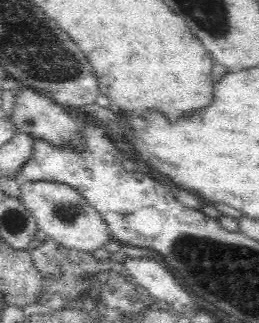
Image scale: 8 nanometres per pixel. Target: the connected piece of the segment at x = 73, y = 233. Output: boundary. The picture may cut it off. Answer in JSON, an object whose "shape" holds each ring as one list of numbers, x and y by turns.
{"shape":[[36,180,21,182,20,189,21,195,18,199,34,215,37,228,60,246,93,253,104,248,104,244,112,240,100,213,92,208,92,205,89,205,75,188,60,182]]}

